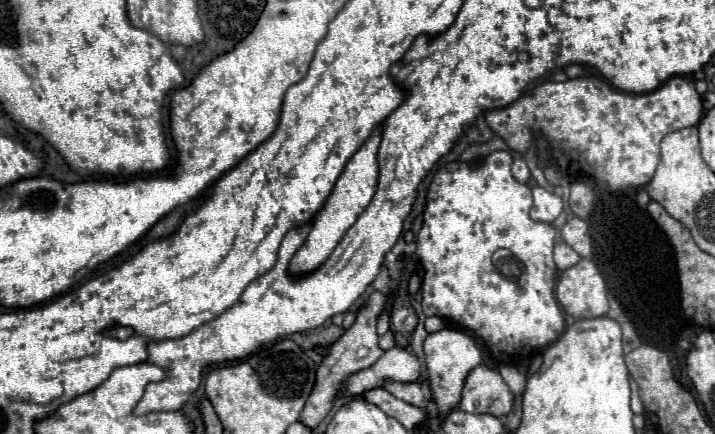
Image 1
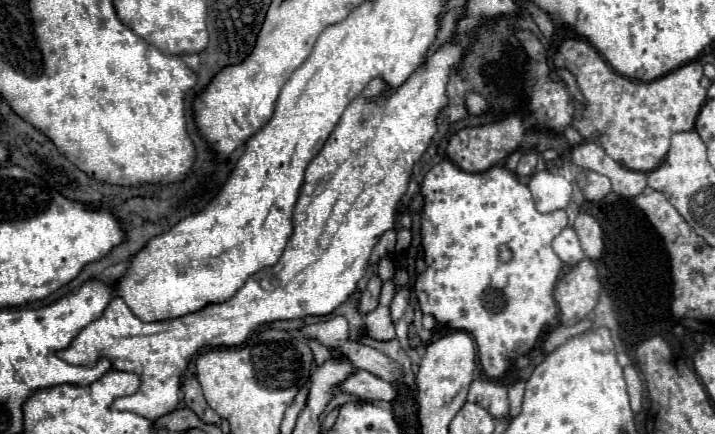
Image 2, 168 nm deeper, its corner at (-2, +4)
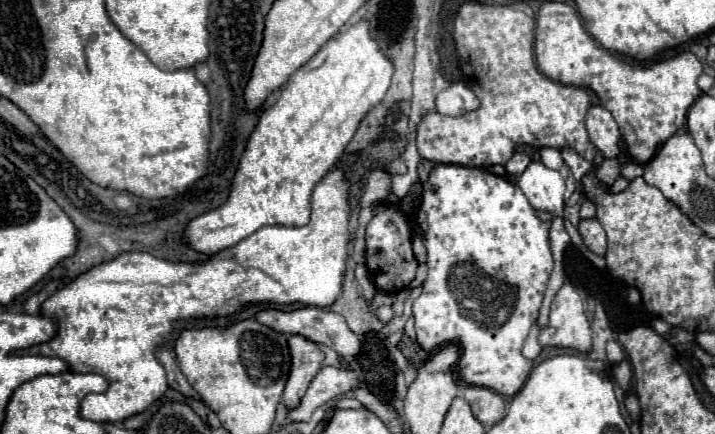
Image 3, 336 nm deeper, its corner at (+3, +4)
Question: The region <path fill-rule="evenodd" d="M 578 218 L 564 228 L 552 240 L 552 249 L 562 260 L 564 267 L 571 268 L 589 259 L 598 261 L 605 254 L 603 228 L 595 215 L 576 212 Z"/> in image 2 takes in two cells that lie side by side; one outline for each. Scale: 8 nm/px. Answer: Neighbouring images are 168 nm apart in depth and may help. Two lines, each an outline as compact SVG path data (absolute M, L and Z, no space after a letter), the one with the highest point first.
M576 212L578 218L571 222L571 228L574 228L576 235L580 240L580 245L584 249L584 255L587 259L598 261L605 254L605 243L603 239L603 228L601 222L595 215L587 212Z
M571 224L553 238L551 245L554 253L562 260L566 268L571 268L581 260L587 259L574 228L571 228Z

